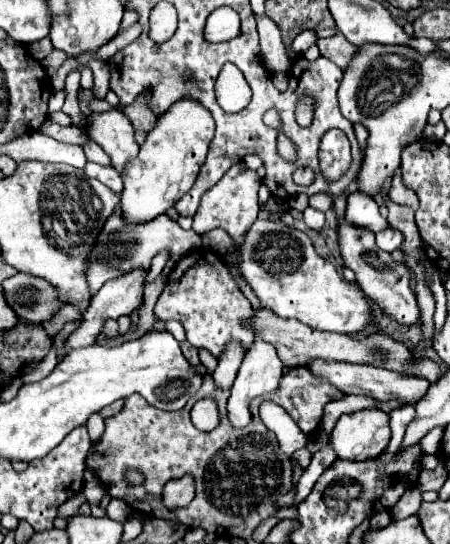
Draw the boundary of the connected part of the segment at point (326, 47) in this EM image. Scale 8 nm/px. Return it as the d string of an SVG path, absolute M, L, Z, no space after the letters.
M337 32L331 38L319 38L317 46L319 46L321 56L335 62L339 68L345 68L347 62L351 62L355 50L357 50L357 48L349 46L349 42L345 42L345 36L341 32Z

